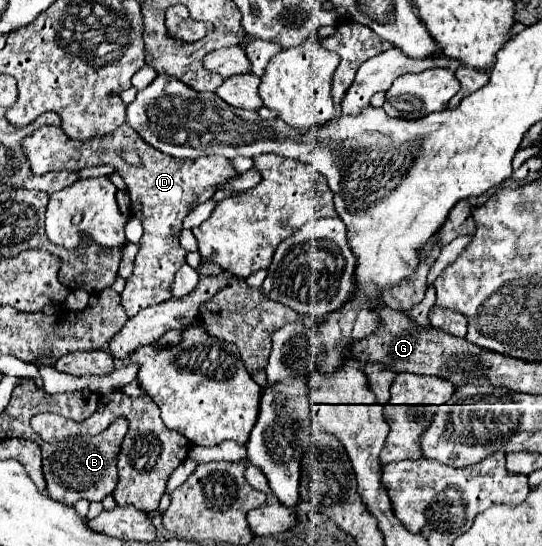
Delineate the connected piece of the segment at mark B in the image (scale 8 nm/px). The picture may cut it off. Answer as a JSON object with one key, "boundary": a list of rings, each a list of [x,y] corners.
{"boundary":[[[115,420],[105,432],[99,434],[99,440],[73,438],[69,440],[69,446],[59,446],[59,462],[43,462],[47,494],[53,500],[71,506],[81,498],[89,502],[101,502],[105,496],[113,494],[117,486],[117,454],[125,432],[127,424],[123,420]]]}

